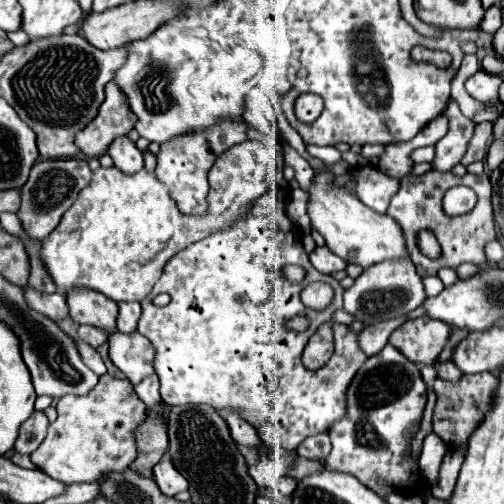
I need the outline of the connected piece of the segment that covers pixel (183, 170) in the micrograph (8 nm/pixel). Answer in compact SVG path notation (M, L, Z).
M226 120L226 124L218 124L218 128L210 128L210 132L196 132L194 136L176 136L166 144L160 144L158 152L158 178L168 186L170 196L178 202L178 208L184 214L203 215L208 210L208 170L216 162L216 158L226 152L230 146L240 144L244 140L260 140L266 142L268 136L250 128L248 124L234 124L234 120Z

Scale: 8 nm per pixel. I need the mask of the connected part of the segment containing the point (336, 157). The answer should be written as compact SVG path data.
M308 146L308 152L310 152L314 158L318 158L318 160L322 160L322 162L326 162L326 164L336 164L336 162L342 160L342 154L340 154L334 146L326 146L326 148Z

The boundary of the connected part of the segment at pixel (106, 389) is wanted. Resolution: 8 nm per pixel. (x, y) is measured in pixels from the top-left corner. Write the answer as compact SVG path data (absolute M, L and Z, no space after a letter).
M104 374L86 396L62 396L56 404L58 418L48 426L42 444L30 454L32 462L64 484L94 482L104 472L122 472L136 458L134 430L144 420L146 406L136 396L130 380Z

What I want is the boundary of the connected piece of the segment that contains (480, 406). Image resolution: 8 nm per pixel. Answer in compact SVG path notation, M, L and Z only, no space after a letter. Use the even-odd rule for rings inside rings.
M490 372L472 374L472 376L464 374L462 380L458 380L458 384L450 384L448 380L436 378L434 386L432 386L434 394L438 396L436 408L434 408L434 418L432 418L434 434L438 434L448 444L448 448L466 448L470 434L480 424L486 410L490 410L492 392L496 386L498 386L498 378Z

